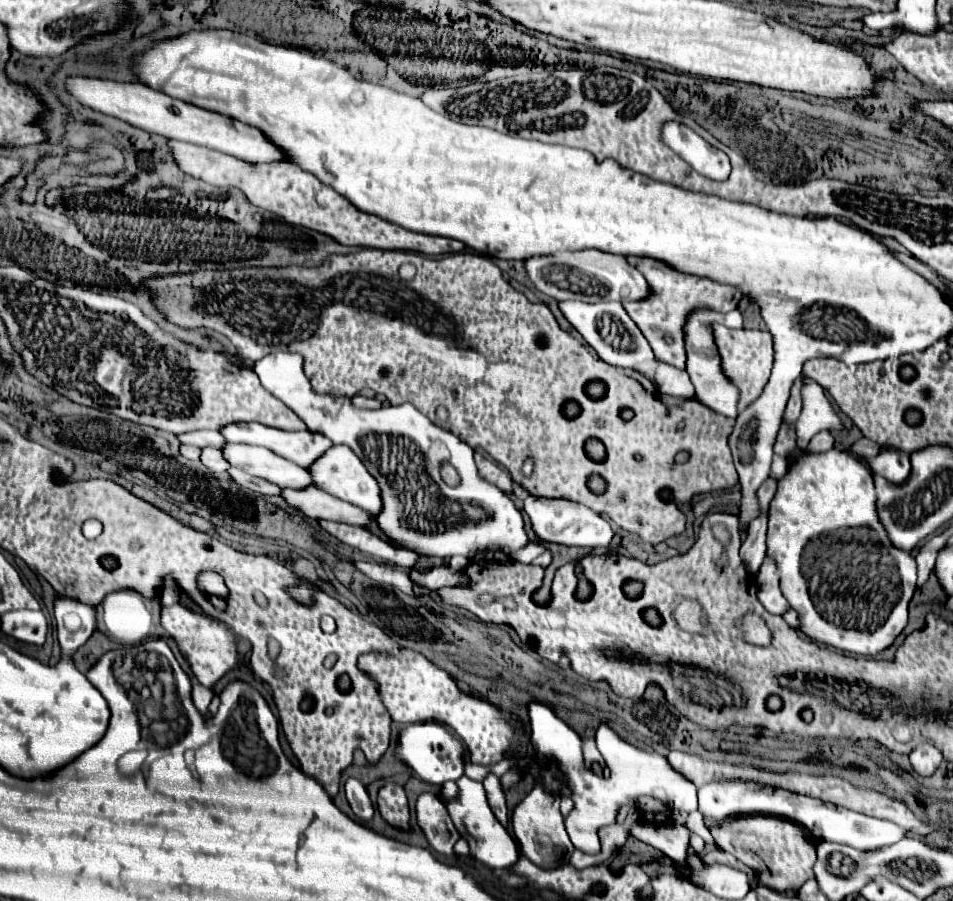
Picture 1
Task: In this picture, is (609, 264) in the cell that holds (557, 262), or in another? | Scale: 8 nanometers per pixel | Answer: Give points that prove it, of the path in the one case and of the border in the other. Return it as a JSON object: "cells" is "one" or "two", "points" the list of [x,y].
{"cells":"one","points":[[583,260]]}

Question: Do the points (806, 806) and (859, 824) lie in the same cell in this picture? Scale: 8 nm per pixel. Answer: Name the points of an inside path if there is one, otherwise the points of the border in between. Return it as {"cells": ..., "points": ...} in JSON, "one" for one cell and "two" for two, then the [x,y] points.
{"cells":"one","points":[[851,818]]}

